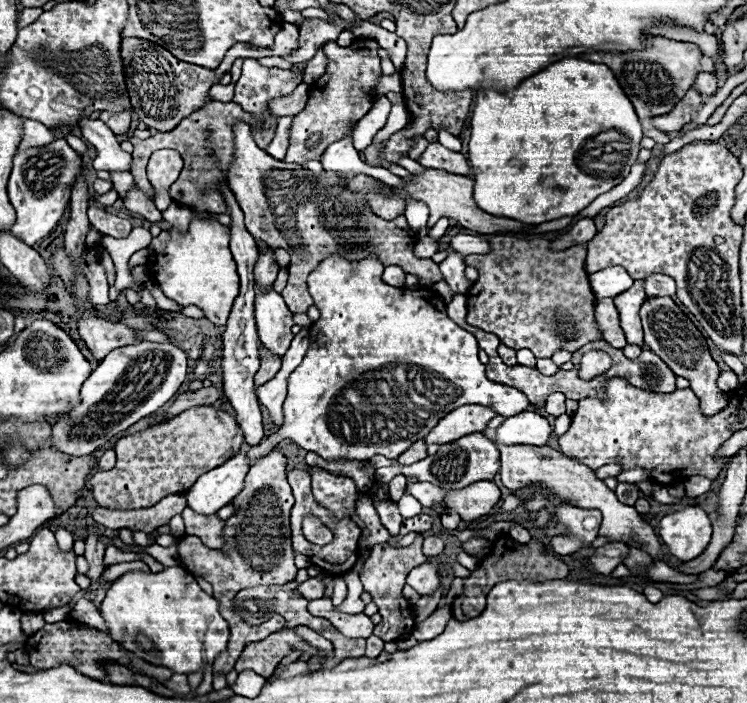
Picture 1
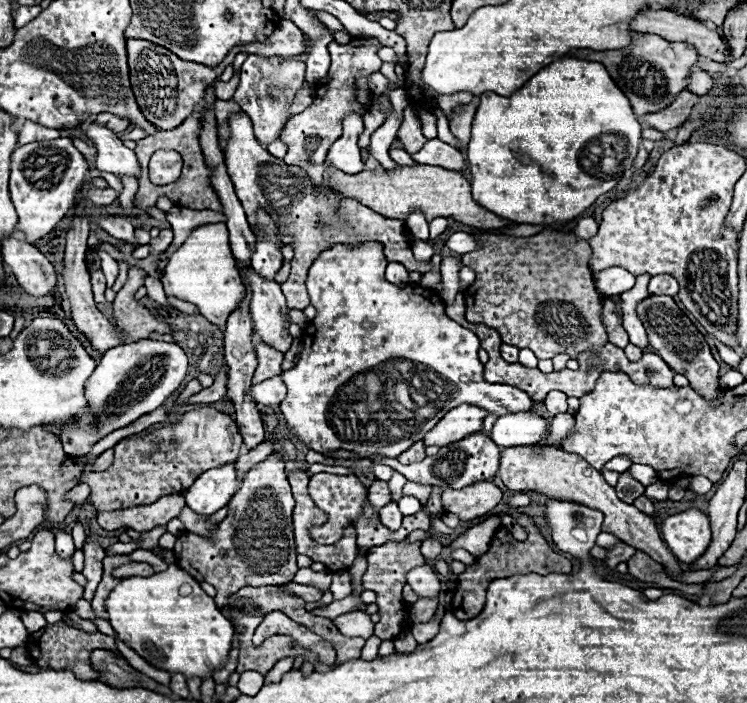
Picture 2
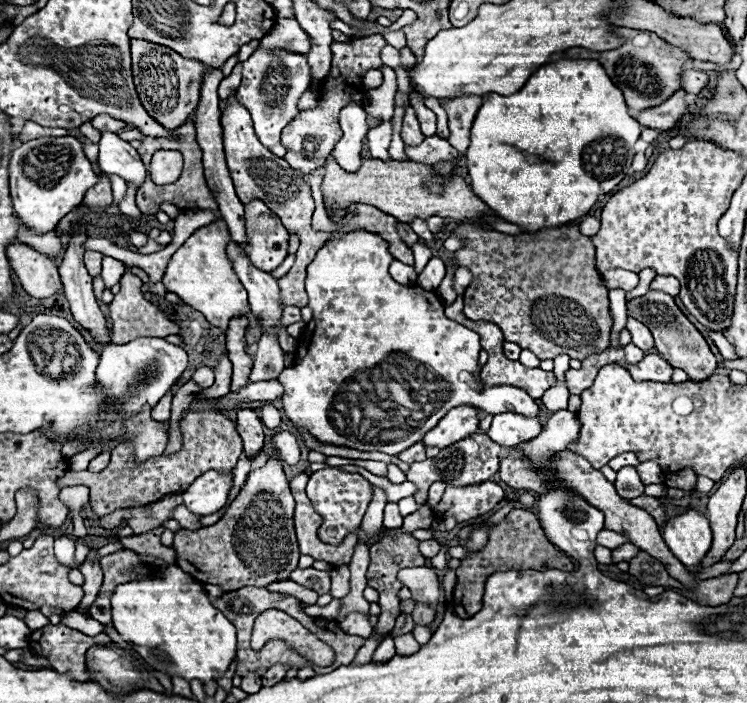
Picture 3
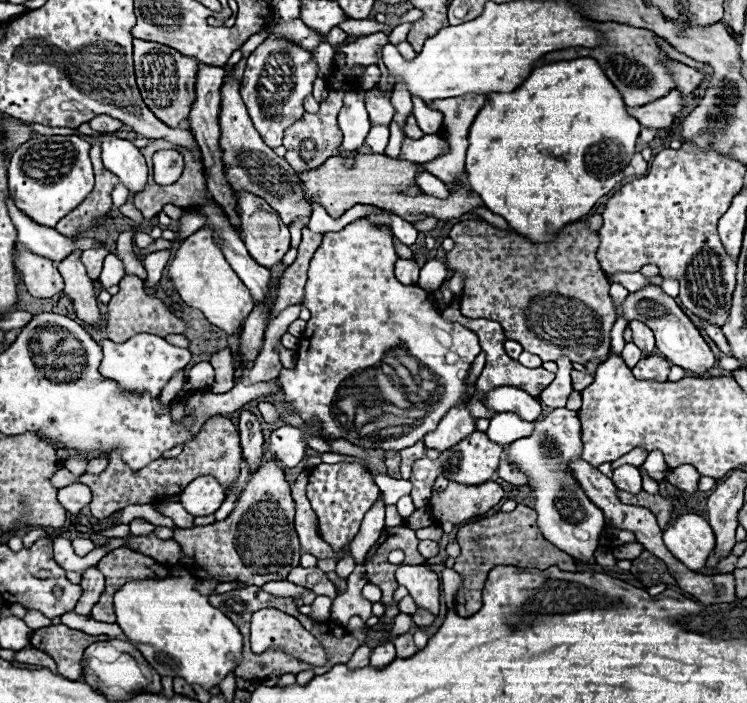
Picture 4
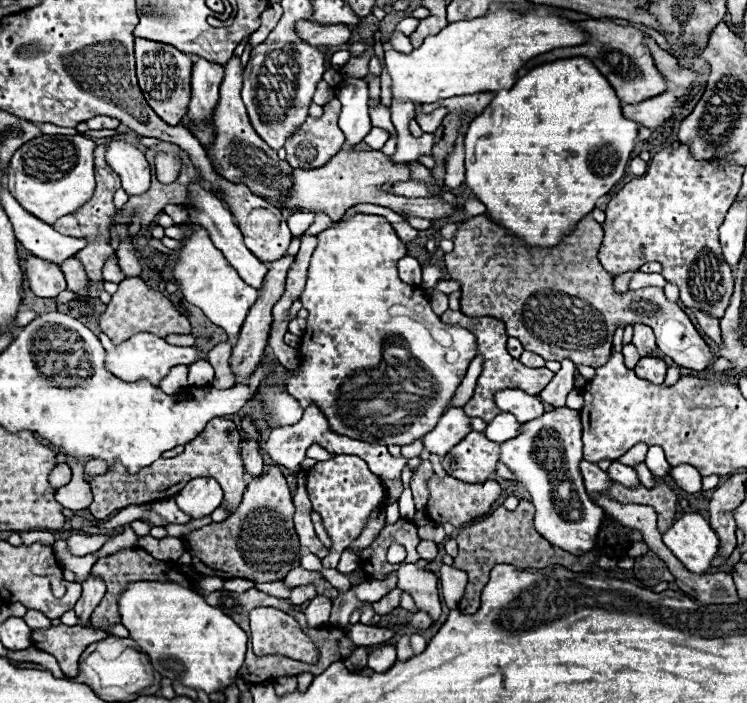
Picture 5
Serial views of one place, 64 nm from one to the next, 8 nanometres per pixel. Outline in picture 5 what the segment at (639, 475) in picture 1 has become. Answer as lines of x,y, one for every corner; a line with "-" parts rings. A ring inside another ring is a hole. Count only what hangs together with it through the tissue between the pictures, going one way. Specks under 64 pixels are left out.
650,446
648,448
648,456
646,456
646,466
650,468
650,472
656,476
656,478
662,478
670,472
670,464
666,462
666,456
664,456
664,450
660,446

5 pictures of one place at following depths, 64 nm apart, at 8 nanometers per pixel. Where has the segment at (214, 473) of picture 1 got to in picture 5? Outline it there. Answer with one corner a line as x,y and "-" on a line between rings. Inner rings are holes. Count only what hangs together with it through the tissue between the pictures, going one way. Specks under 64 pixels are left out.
200,476
190,480
176,496
178,508
190,518
210,516
223,500
223,490
213,478

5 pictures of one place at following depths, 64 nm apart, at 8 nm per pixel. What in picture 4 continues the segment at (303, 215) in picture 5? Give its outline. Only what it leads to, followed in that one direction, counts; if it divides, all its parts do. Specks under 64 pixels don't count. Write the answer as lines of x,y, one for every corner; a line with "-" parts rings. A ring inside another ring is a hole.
308,218
298,219
294,221
291,225
289,225
289,231
290,231
290,236
291,236
291,242
290,245
292,247
295,247
296,245
300,244
301,241
301,230
305,225
308,224

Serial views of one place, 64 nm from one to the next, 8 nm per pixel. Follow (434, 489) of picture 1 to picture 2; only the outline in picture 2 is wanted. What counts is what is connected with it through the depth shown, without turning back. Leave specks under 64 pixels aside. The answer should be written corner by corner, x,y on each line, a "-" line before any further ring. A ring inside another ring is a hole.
406,482
404,488
402,488
402,496
414,496
422,504
428,502
430,492
432,492
432,486
422,486
422,484
416,484
416,482

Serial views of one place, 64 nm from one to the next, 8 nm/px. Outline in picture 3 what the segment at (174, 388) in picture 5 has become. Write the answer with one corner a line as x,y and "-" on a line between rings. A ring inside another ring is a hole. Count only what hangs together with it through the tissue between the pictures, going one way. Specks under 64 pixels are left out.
176,384
172,386
172,390
168,390
168,392
160,398
160,402
154,406
154,410
152,410
152,418
154,418
154,420
168,420
168,418
170,418
170,402
172,402
172,396
174,396
174,388
176,388

